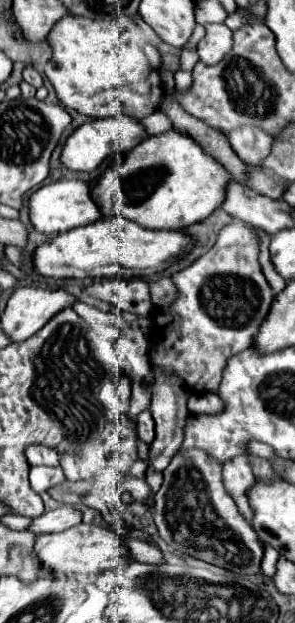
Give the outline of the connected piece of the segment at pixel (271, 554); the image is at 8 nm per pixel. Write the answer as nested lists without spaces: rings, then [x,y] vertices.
[[[263,543],[263,551],[265,551],[265,555],[263,555],[263,561],[261,561],[261,571],[263,571],[265,575],[273,577],[273,573],[275,573],[275,563],[277,563],[279,553],[277,553],[271,545],[267,545],[267,543]]]

